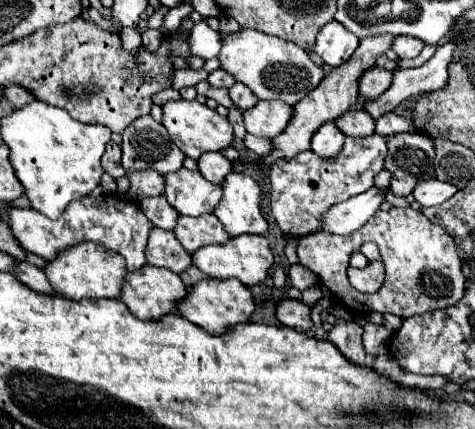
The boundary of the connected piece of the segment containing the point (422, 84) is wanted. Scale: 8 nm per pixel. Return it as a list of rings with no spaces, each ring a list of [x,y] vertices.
[[[445,43],[441,45],[435,55],[417,69],[405,69],[393,73],[391,87],[381,93],[377,99],[365,103],[365,111],[377,121],[381,115],[395,111],[401,103],[409,101],[411,97],[437,91],[447,83],[447,65],[451,63],[455,45]]]

